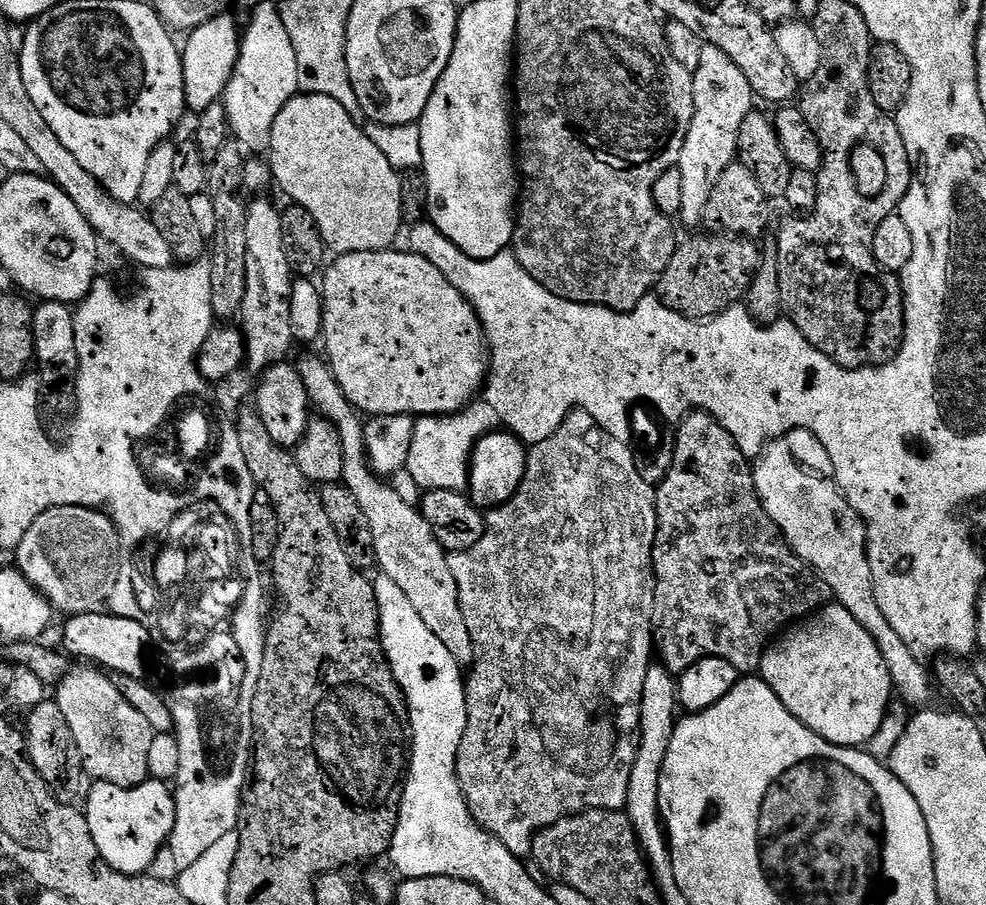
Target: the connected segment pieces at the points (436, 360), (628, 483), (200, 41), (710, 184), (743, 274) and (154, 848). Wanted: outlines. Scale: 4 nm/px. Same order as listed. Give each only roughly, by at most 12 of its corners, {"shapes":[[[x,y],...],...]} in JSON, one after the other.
{"shapes":[[[410,250],[323,273],[323,351],[361,413],[477,399],[472,303]],[[574,408],[449,555],[456,777],[510,854],[619,812],[656,488]],[[228,14],[187,33],[186,105],[199,114],[223,97],[240,56]],[[712,44],[692,73],[678,220],[703,225],[754,111],[746,74]],[[692,234],[655,295],[710,320],[748,295],[755,239]],[[93,783],[86,815],[98,854],[143,876],[169,843],[173,789]]]}

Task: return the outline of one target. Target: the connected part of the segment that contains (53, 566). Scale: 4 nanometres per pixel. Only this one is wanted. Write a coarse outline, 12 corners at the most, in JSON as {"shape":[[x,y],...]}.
{"shape":[[107,511],[34,518],[14,564],[70,617],[109,603],[120,536]]}

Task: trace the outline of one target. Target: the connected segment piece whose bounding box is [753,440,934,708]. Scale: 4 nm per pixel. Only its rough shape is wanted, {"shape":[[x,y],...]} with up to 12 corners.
{"shape":[[782,440],[753,476],[783,541],[874,638],[893,691],[927,705],[931,673],[882,614],[867,524]]}

